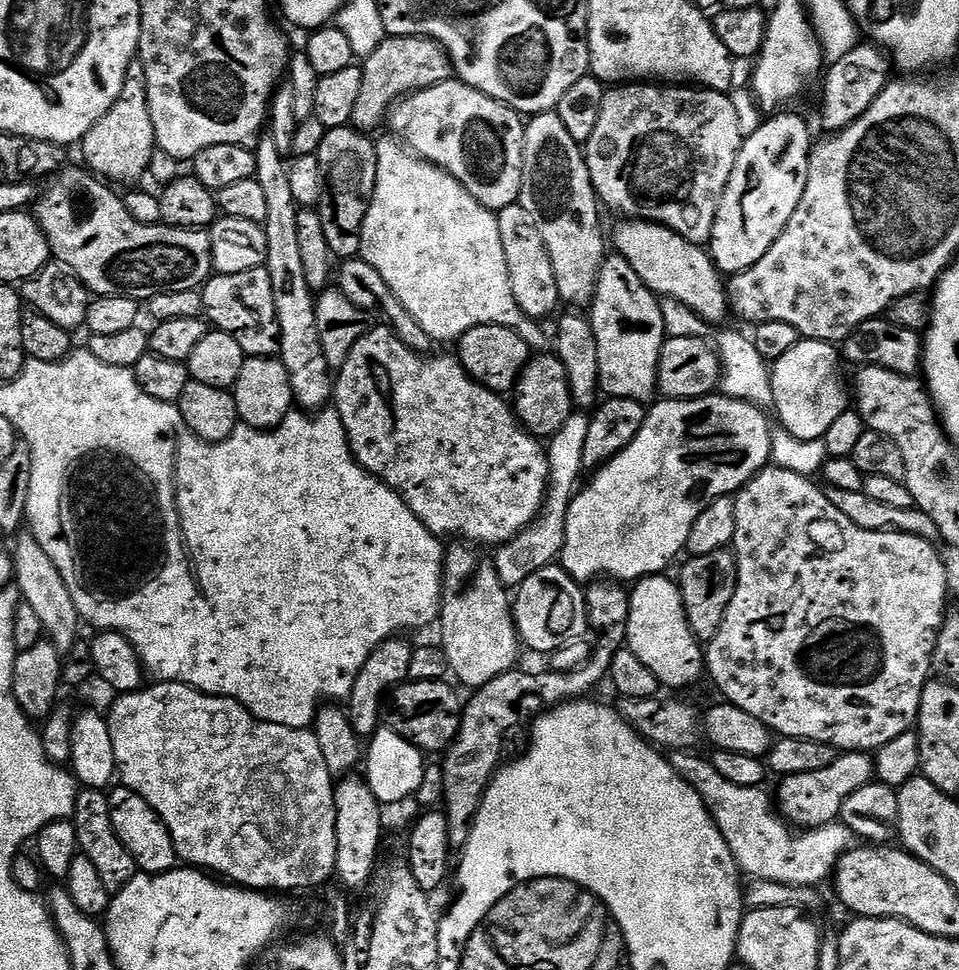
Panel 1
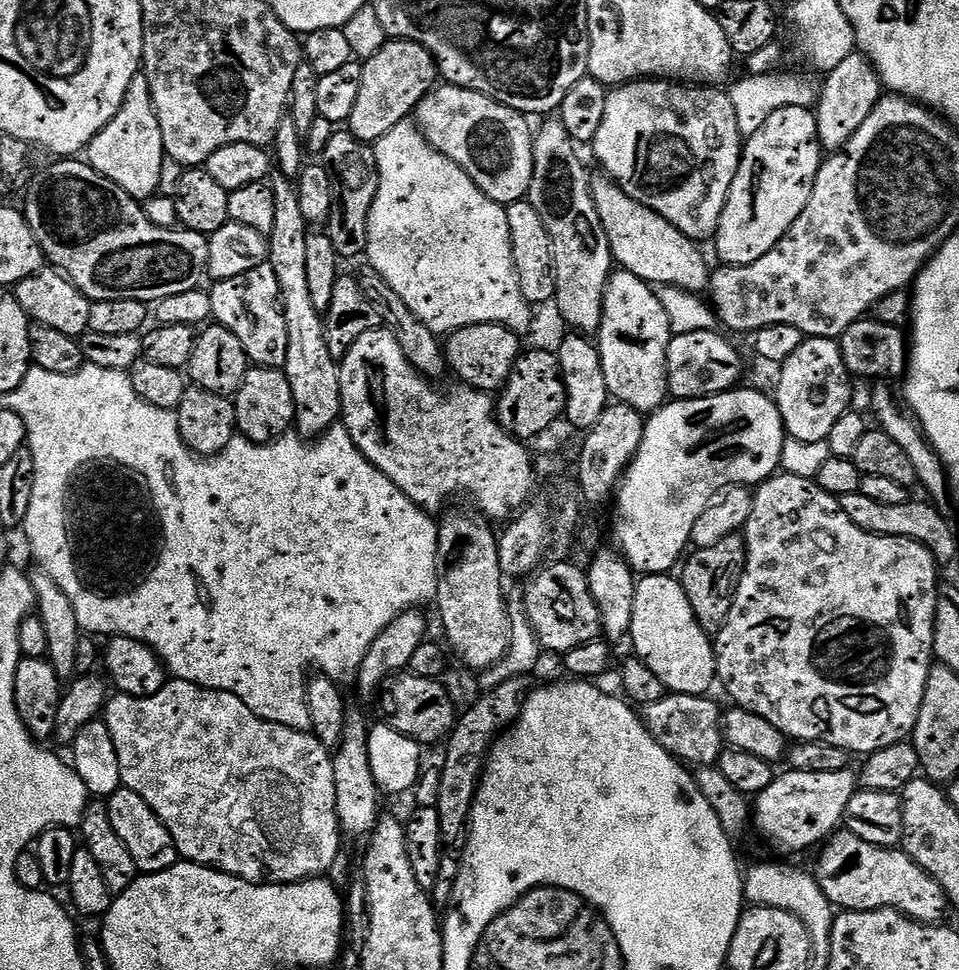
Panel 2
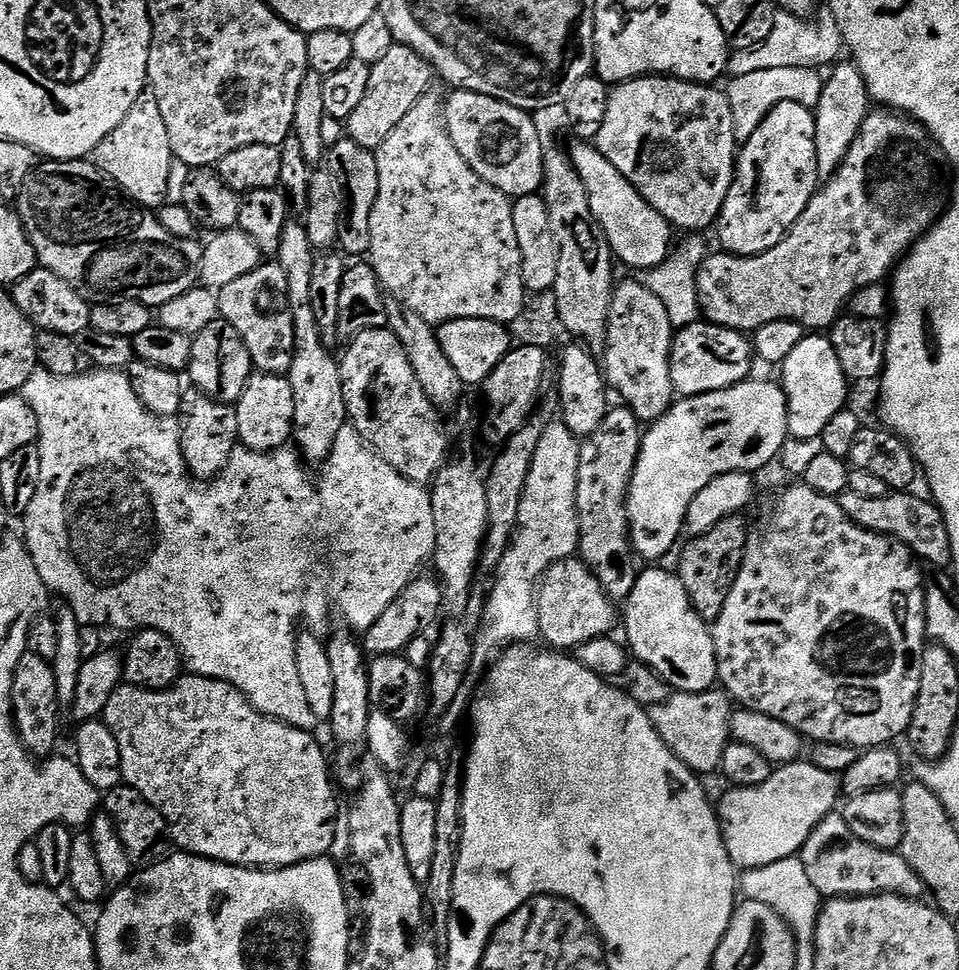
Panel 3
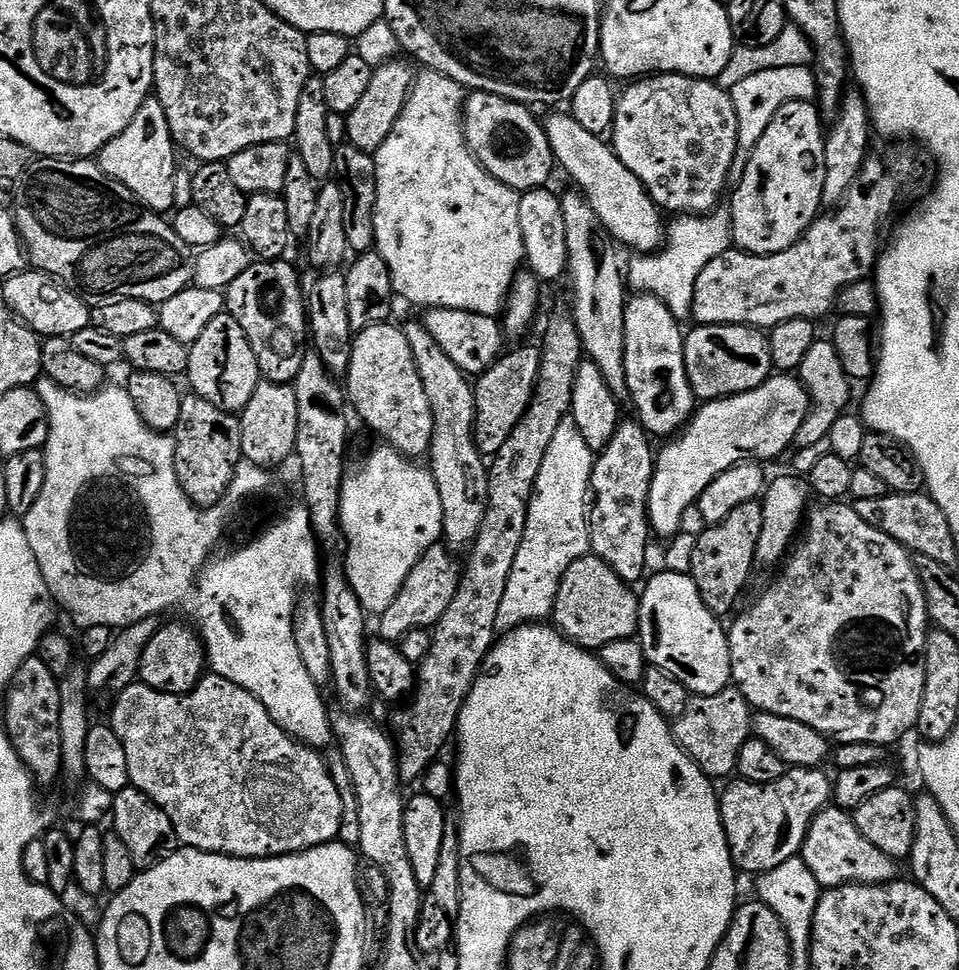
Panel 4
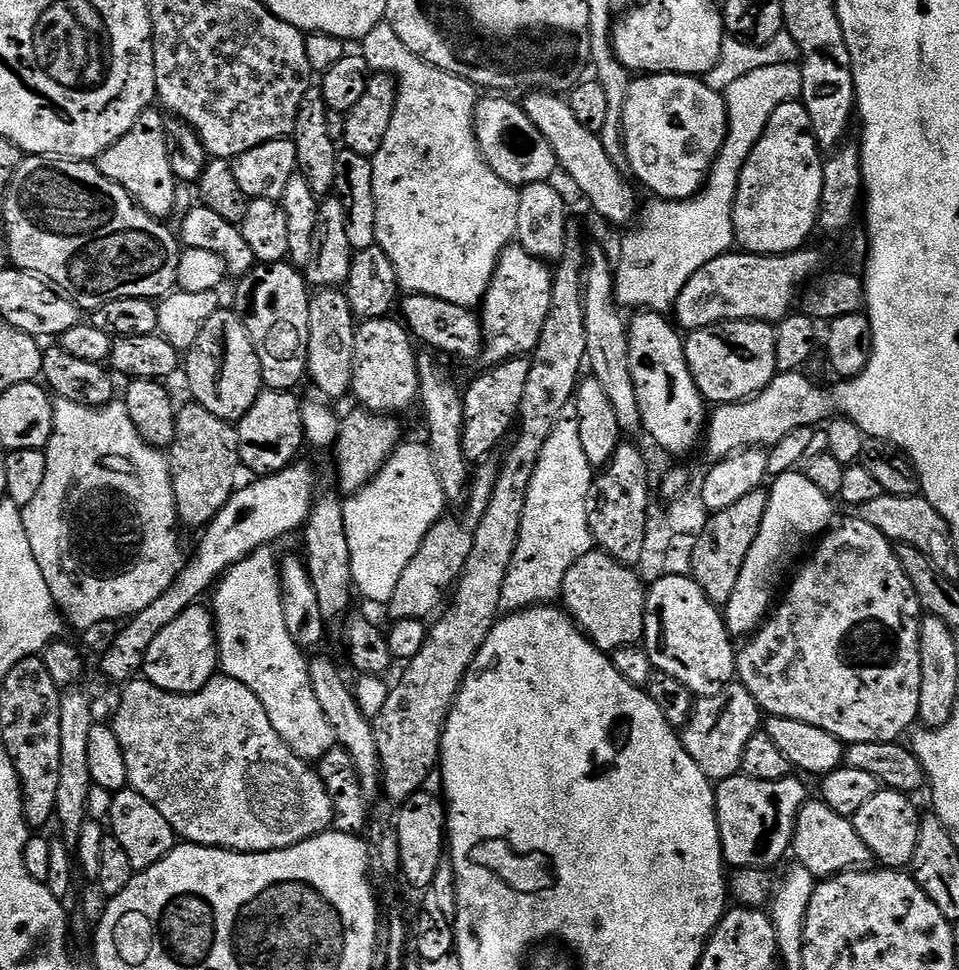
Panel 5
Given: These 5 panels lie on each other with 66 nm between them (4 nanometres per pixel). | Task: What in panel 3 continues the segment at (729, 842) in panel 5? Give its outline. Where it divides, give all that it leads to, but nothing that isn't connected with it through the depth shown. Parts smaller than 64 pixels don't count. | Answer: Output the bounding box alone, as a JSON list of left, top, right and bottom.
[718,762,842,872]

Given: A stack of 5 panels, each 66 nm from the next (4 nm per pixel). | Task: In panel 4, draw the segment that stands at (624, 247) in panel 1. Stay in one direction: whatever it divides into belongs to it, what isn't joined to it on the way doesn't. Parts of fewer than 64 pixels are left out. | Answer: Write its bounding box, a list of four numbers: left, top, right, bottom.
[546,114,666,254]

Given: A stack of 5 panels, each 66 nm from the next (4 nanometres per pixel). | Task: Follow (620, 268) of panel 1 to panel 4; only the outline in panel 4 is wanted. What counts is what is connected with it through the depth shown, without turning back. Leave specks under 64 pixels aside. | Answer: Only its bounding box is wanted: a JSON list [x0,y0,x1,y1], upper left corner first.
[624,294,698,438]

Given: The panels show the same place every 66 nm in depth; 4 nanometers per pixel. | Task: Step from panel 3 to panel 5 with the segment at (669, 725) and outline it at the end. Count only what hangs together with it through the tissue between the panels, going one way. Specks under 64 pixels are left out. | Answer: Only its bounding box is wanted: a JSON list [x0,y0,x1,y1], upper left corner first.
[682,682,762,782]

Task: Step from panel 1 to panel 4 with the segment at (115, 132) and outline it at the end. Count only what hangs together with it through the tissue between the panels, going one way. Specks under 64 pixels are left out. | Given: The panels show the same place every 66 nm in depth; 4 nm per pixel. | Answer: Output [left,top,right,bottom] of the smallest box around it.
[98,98,178,214]

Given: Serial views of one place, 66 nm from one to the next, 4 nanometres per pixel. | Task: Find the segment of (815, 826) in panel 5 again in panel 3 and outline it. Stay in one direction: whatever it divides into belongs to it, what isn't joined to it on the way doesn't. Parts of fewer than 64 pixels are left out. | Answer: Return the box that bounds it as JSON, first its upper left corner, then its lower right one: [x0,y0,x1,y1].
[798,814,926,900]

